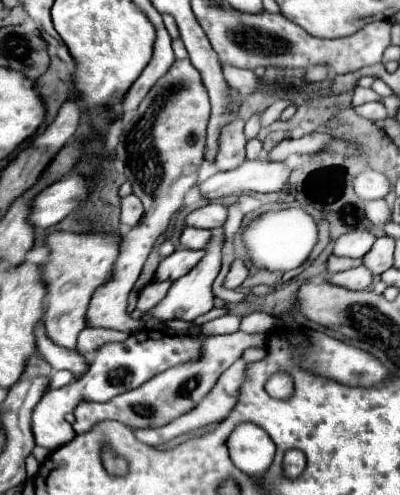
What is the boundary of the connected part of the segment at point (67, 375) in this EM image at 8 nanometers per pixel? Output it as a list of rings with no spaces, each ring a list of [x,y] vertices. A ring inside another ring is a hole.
[[[59,370],[59,372],[55,372],[55,374],[51,376],[51,382],[47,384],[47,390],[53,390],[53,388],[61,388],[61,386],[69,384],[71,380],[73,380],[71,372],[67,372],[67,370]]]

